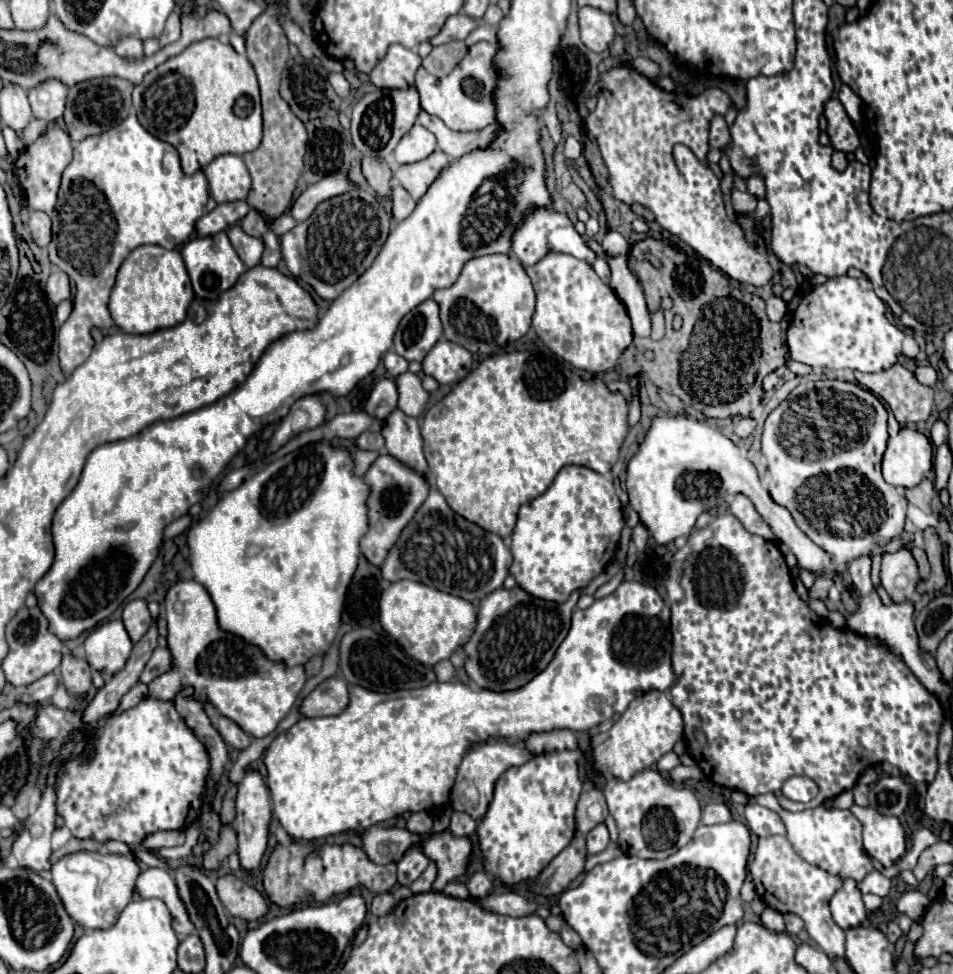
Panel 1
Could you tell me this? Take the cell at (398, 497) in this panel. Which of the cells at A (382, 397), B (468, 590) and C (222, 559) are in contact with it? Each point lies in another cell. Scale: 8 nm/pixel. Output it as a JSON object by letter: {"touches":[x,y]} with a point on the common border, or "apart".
{"A":"apart","B":{"touches":[406,525]},"C":{"touches":[366,513]}}

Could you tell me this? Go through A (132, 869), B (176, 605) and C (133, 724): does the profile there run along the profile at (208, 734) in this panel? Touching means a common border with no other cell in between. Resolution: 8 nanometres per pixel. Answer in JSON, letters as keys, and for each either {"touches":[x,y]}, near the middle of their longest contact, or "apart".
{"A":"apart","B":{"touches":[193,693]},"C":{"touches":[198,738]}}

